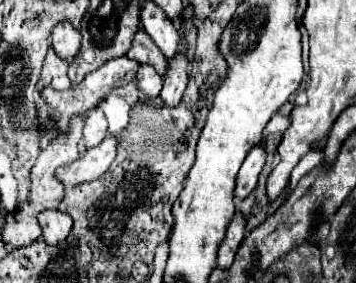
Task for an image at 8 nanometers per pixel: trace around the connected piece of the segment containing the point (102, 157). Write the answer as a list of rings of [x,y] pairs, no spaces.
[[[107,134],[107,138],[99,146],[87,150],[81,158],[71,162],[71,166],[59,166],[59,170],[55,170],[55,178],[59,178],[59,182],[63,182],[65,186],[97,180],[99,176],[103,176],[103,172],[109,170],[115,154],[117,138]]]

